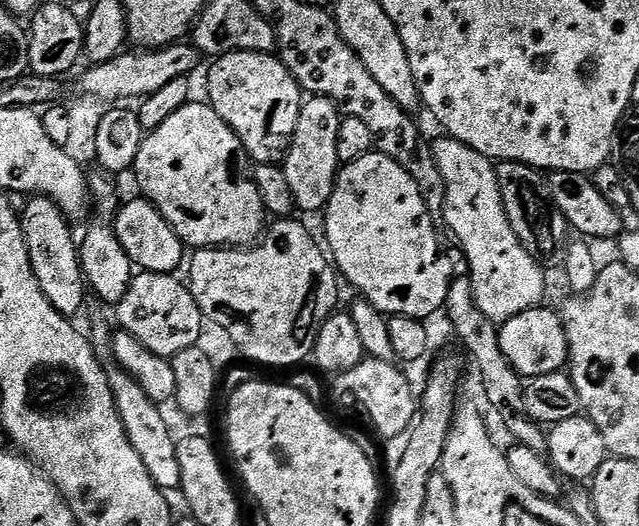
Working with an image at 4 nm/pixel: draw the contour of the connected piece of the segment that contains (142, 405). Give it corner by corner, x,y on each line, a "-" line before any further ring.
105,319
92,320
89,337
95,355
99,357
99,363
103,365
103,370
107,373
109,388
113,392
113,400
117,404
117,412
125,428
125,436
129,436
129,444
133,444
137,456
141,456
149,476
153,476
153,484
157,484
159,490
178,491
181,484
181,463
177,461
179,443
176,435
171,435
171,426
167,423
166,416
159,411
162,410
160,403
154,402
149,392
145,392
145,388
141,388
141,384
137,384
137,380
133,380
133,376
121,369
119,363
115,361
115,353
111,347
113,329
111,330
110,324

